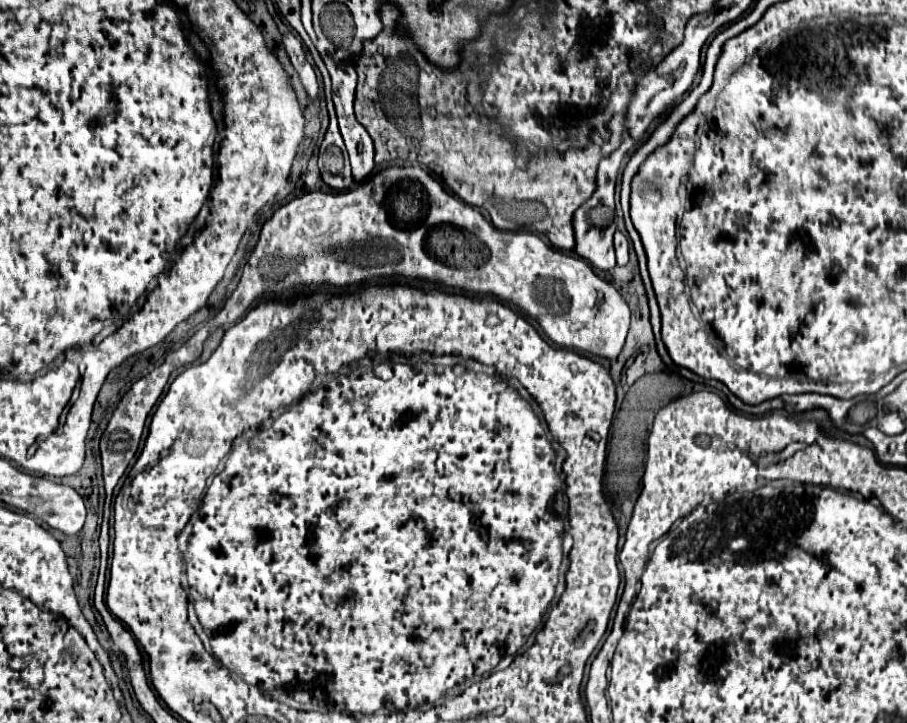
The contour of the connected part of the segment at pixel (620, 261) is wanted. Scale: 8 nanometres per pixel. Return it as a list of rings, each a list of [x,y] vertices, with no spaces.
[[[615,233],[615,253],[617,253],[617,265],[627,265],[629,261],[629,241],[623,233]]]

